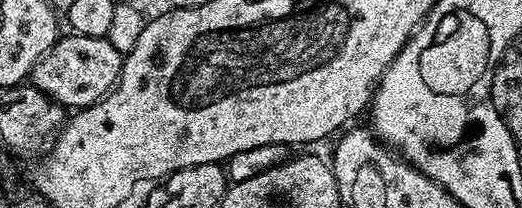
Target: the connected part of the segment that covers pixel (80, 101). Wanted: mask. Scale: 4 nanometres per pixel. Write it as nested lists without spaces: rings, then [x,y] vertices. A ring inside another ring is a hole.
[[[60,35],[59,41],[35,63],[30,83],[67,110],[88,108],[106,96],[119,82],[124,53],[117,51],[110,39],[102,36]]]

